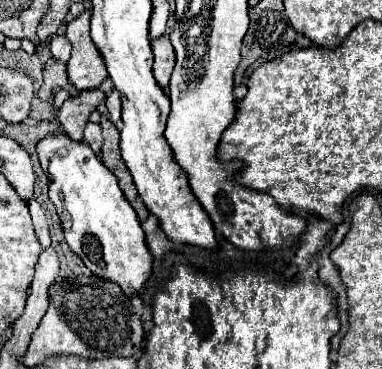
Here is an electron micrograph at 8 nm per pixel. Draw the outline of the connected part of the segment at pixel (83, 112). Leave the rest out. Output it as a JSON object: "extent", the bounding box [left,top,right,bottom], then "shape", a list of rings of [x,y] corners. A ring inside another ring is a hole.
{"extent":[59,89,105,141],"shape":[[[91,89],[91,91],[81,91],[75,97],[69,97],[63,107],[59,109],[59,121],[65,129],[65,133],[75,139],[81,141],[83,139],[83,129],[85,123],[89,121],[91,111],[105,99],[105,93],[99,89]]]}

